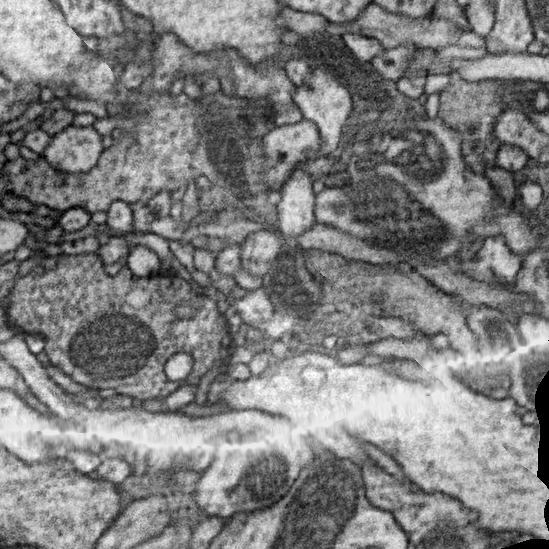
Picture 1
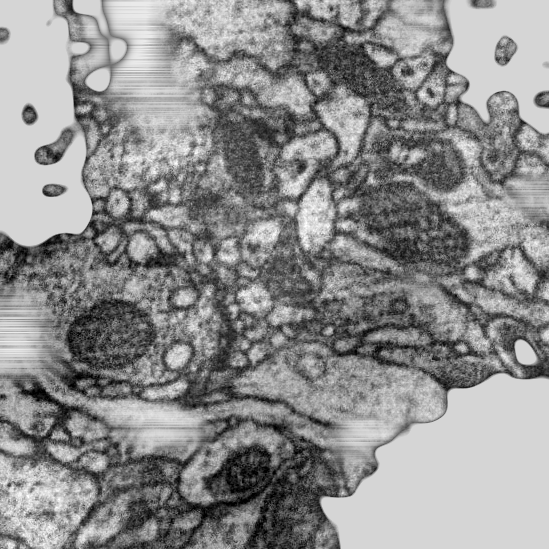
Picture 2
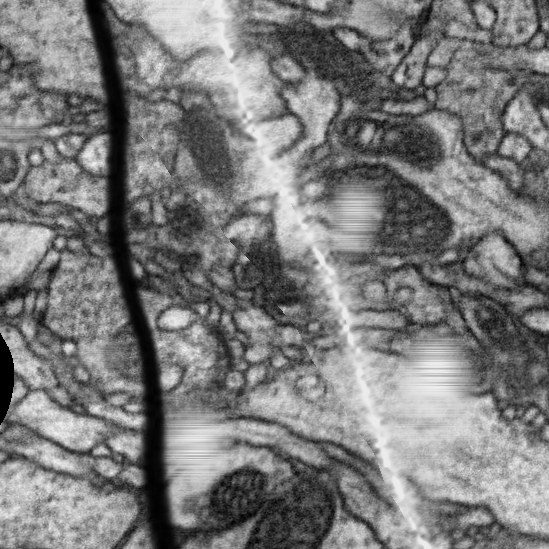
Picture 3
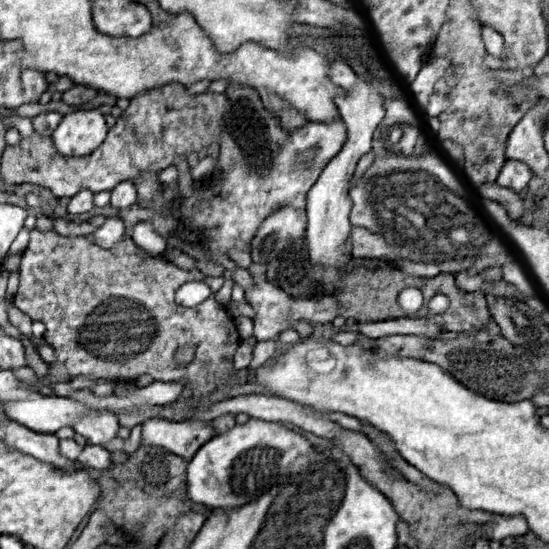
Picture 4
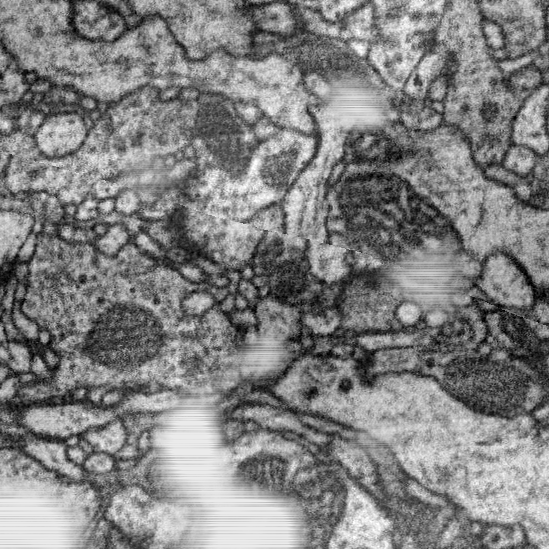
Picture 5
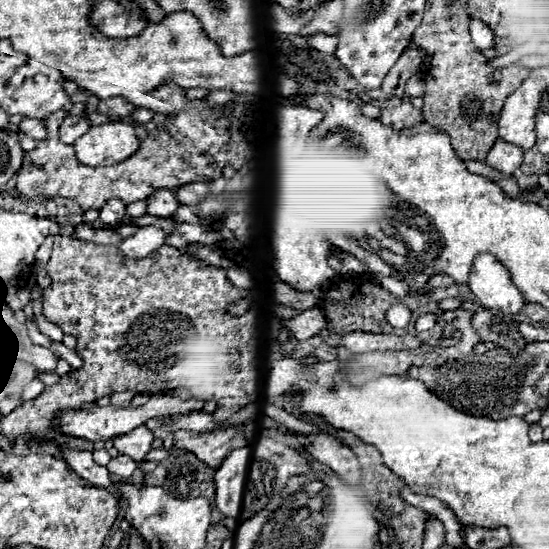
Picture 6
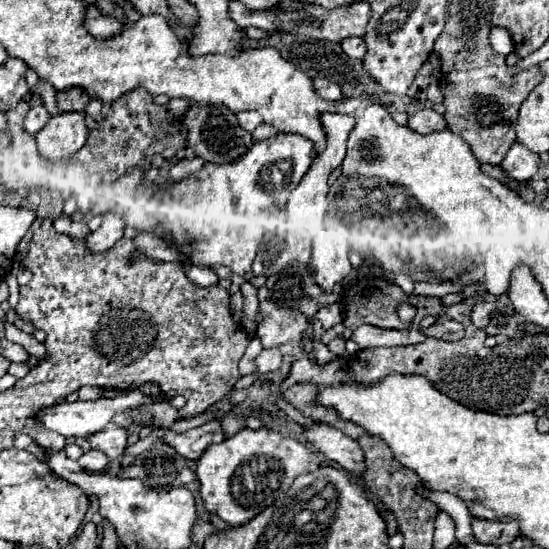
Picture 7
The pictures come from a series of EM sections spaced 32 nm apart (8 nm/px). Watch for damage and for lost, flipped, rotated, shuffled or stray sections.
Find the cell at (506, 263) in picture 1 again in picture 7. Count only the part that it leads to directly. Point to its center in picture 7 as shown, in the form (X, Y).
(527, 296)

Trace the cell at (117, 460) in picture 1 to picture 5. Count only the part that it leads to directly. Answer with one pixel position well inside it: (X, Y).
(98, 463)

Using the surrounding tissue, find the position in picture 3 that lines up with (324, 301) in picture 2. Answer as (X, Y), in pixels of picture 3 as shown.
(308, 297)

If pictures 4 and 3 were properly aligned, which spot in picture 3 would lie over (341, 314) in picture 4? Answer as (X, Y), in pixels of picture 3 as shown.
(315, 318)

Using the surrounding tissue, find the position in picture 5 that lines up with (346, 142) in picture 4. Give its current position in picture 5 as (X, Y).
(321, 148)

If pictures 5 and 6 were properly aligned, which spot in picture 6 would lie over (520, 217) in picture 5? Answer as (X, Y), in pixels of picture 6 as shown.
(506, 214)

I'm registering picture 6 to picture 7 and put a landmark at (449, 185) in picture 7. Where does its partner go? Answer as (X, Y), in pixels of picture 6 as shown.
(429, 179)

